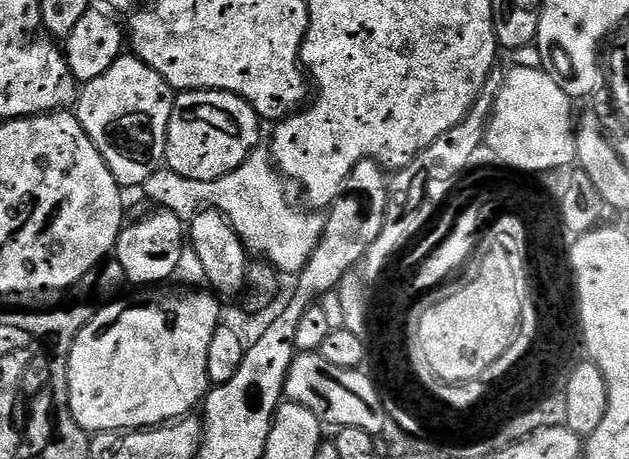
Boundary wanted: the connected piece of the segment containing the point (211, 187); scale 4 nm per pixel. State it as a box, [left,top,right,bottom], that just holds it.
[140,149,324,277]

